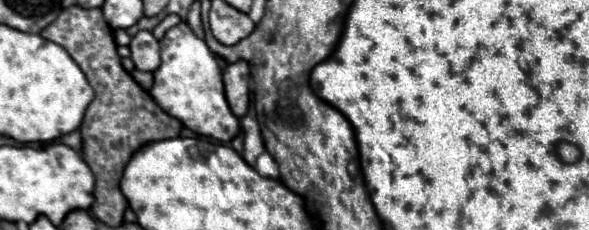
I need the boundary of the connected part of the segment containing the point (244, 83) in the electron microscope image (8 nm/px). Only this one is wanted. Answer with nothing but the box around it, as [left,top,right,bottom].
[224,61,250,117]

